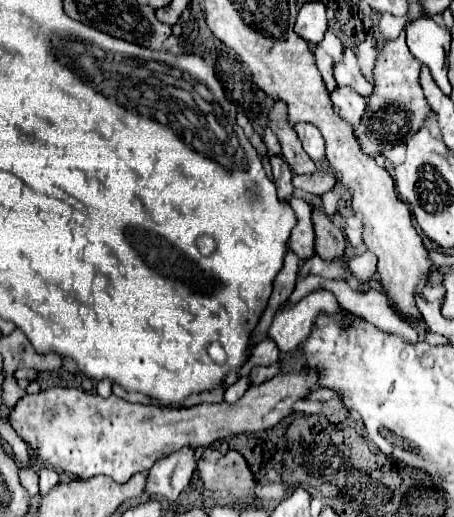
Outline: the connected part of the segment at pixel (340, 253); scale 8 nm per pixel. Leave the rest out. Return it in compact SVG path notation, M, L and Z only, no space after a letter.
M313 210L315 224L315 248L323 260L341 260L345 256L345 236L343 232L319 210Z

